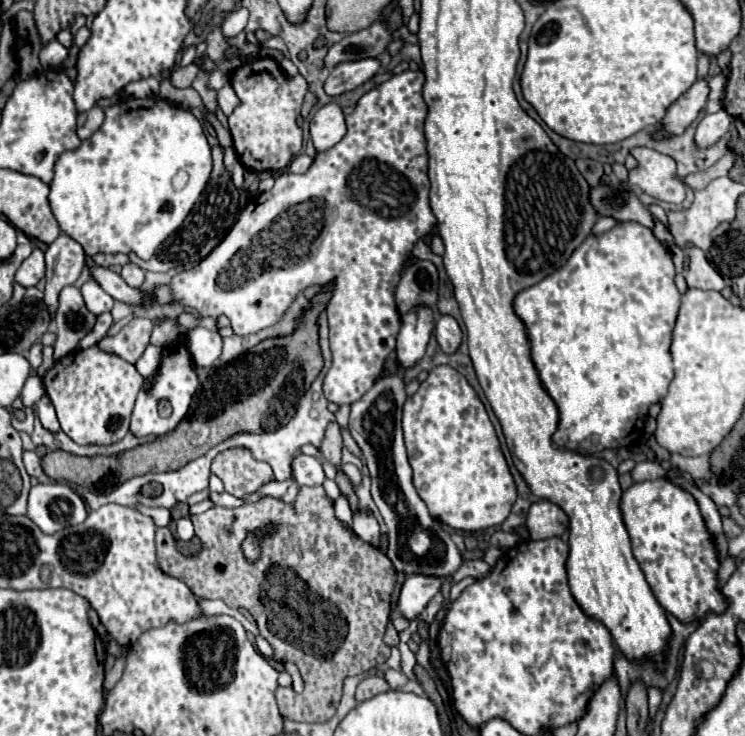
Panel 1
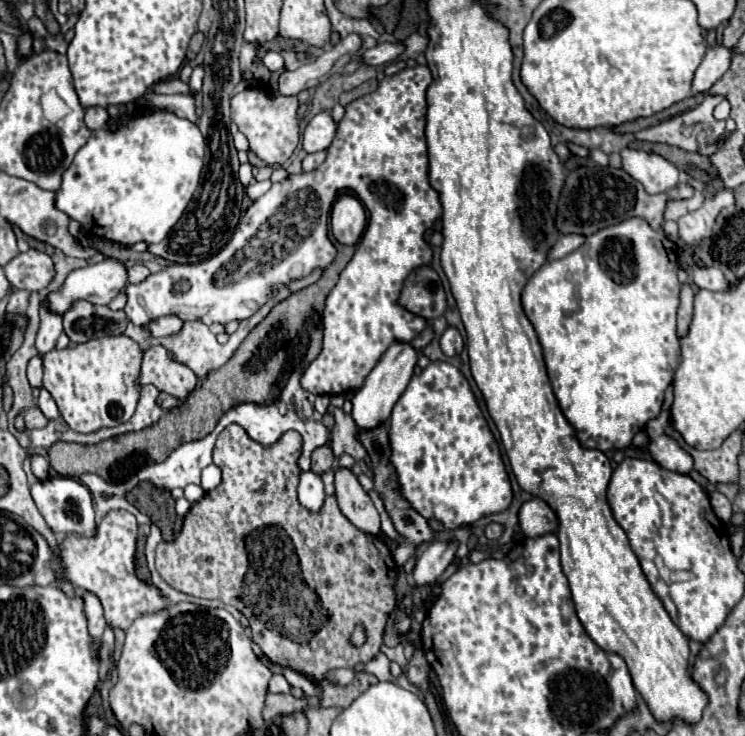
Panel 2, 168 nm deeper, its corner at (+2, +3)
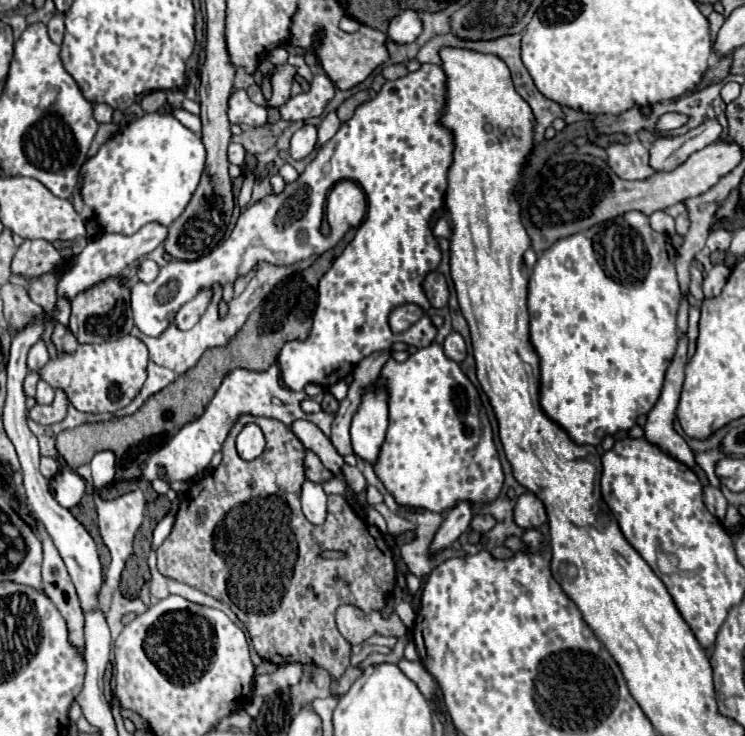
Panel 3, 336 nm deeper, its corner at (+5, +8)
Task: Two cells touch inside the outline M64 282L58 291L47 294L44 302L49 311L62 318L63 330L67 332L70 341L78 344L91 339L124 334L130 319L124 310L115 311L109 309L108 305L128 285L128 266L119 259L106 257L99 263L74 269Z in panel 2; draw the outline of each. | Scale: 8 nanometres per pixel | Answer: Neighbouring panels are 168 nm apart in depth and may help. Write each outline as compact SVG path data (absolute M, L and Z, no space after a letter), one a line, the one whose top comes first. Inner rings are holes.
M106 257L99 263L88 264L86 267L74 269L67 275L64 282L58 291L47 294L44 299L49 311L57 314L60 318L62 318L62 314L72 309L72 305L76 301L85 300L95 305L108 306L112 299L119 292L123 292L128 285L128 266L124 265L119 259Z
M85 300L76 301L72 309L62 314L63 330L75 344L124 334L128 322L124 310L115 311Z

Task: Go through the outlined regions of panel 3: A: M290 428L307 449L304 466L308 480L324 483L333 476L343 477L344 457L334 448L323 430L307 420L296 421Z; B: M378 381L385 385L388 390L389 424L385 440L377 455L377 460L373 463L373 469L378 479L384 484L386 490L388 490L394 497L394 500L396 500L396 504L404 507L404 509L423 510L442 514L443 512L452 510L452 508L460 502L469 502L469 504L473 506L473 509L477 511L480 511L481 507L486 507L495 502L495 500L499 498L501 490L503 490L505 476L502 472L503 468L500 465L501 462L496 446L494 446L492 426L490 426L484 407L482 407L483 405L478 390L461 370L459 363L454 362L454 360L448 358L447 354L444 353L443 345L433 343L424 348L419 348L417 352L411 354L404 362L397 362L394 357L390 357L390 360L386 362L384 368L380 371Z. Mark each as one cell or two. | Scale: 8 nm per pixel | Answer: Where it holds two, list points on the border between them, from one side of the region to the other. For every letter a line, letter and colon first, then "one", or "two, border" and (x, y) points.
A: two, border (307, 449), (311, 449), (333, 475)
B: one

